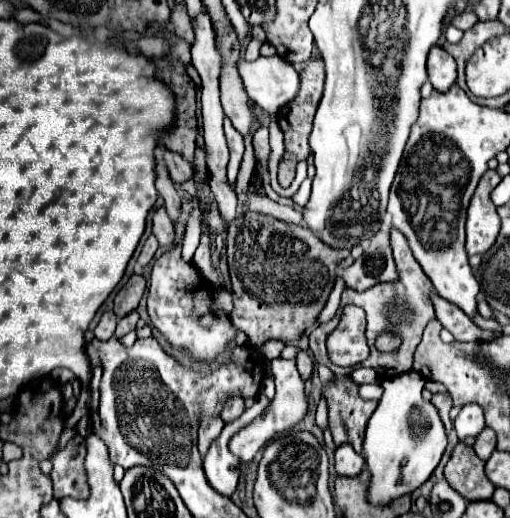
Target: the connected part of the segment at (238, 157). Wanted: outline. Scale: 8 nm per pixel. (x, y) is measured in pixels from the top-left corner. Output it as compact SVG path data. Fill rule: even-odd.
M224 119L224 133L226 133L226 139L228 139L228 149L230 149L228 181L230 181L230 185L234 185L236 183L236 177L238 177L238 171L240 171L242 157L244 157L244 139L234 129L234 125L230 123L230 119Z

